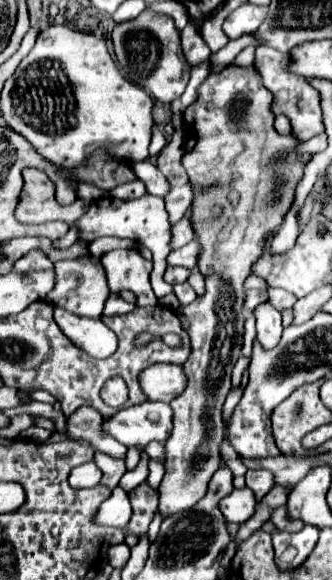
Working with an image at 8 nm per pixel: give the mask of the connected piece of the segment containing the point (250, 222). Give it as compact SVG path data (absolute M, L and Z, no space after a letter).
M228 66L222 72L210 74L198 88L198 98L194 100L194 104L186 108L184 120L194 120L188 122L186 130L184 166L188 170L190 180L194 182L194 188L198 190L198 196L192 204L192 222L196 236L202 244L198 268L206 276L206 294L196 298L192 304L178 308L176 312L182 328L190 336L192 350L188 360L182 364L184 376L188 380L186 388L178 398L170 402L174 410L174 428L170 438L166 440L166 474L158 488L158 512L162 518L168 518L180 510L188 510L198 500L202 500L206 496L210 476L222 464L222 460L218 460L218 440L222 440L224 436L222 404L230 392L230 376L236 360L240 358L244 334L242 304L246 292L242 284L246 276L250 276L250 268L262 252L262 240L266 238L266 234L278 230L284 214L290 210L296 184L302 178L302 168L310 160L308 154L298 156L294 152L294 148L298 146L298 140L294 140L294 136L278 136L272 128L274 116L270 116L270 94L266 92L266 88L262 88L262 82L258 80L258 72L254 72L254 66Z

